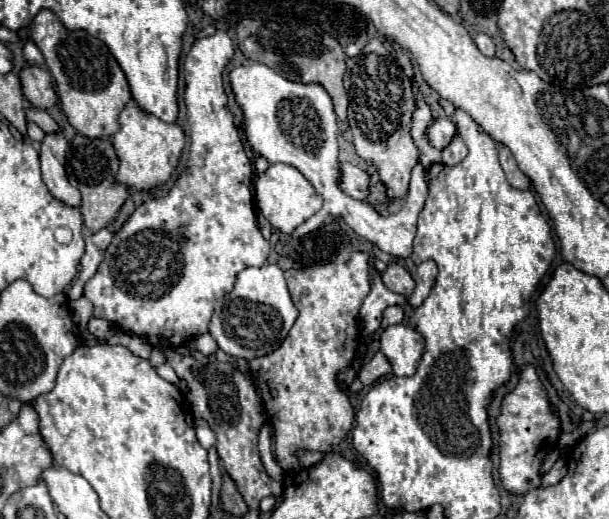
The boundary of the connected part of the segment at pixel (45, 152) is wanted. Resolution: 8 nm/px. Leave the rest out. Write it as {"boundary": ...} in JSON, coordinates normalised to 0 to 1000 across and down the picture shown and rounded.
{"boundary":[[[100,254],[74,262],[74,270],[67,274],[71,351],[77,355],[87,382],[94,382],[100,393],[130,401],[133,374],[110,351],[107,339],[107,293],[110,293],[110,270]]]}

